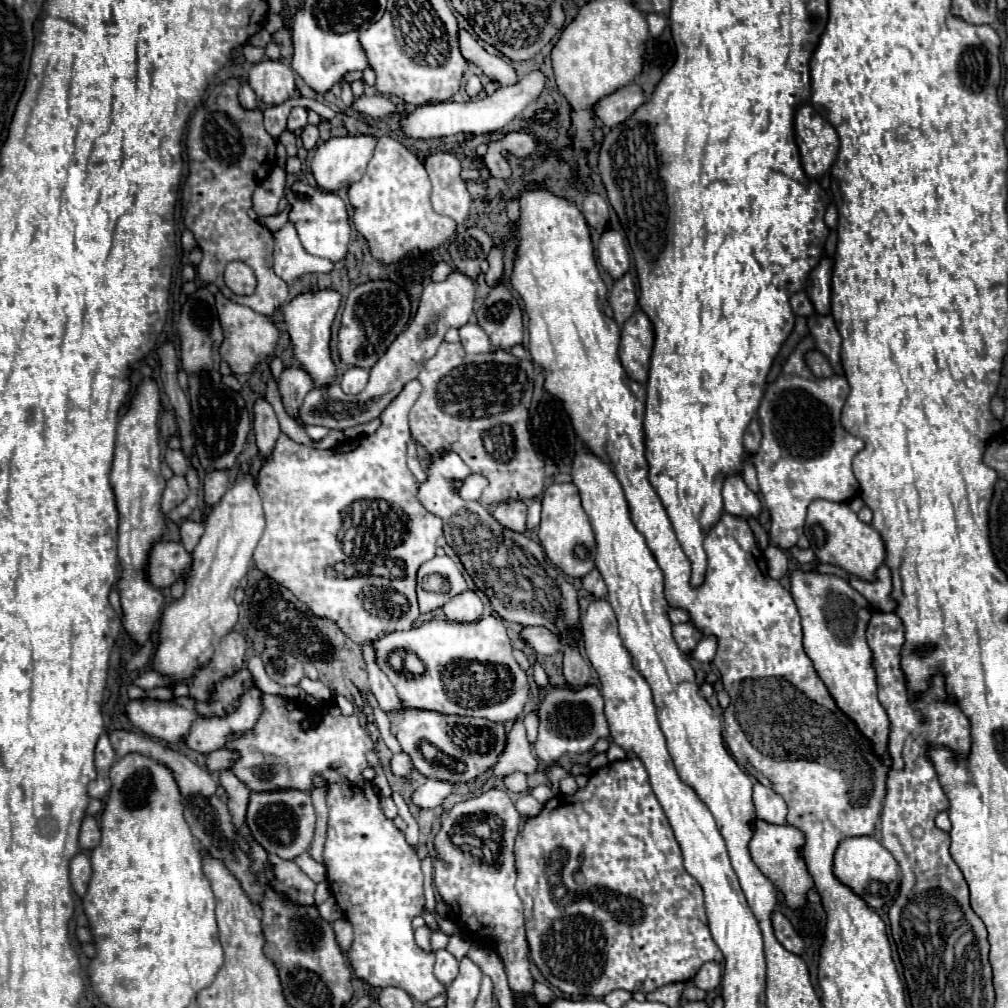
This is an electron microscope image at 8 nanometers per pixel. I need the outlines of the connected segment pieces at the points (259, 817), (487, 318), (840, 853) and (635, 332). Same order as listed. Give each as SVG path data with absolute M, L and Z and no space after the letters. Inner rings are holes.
M277 789L253 793L247 807L247 825L253 837L273 855L281 859L295 859L309 849L315 829L315 809L311 805L311 793L301 789Z
M495 285L491 289L483 307L477 309L477 321L489 335L493 347L511 349L523 339L519 303L503 285Z
M849 837L839 843L835 853L835 875L859 893L873 909L893 901L895 889L899 889L899 863L895 857L873 837Z
M643 311L633 313L621 331L619 357L627 375L639 383L647 381L653 341L655 335L649 317Z

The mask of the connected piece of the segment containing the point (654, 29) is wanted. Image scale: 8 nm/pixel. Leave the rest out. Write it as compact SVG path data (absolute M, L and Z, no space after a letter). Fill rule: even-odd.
M649 13L649 15L647 15L647 23L649 23L649 33L651 33L653 37L659 37L659 35L663 33L665 25L667 25L667 17L663 17L663 15L659 15L659 13Z

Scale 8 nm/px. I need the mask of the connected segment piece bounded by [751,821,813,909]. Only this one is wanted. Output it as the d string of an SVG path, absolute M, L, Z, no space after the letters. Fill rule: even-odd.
M757 821L755 837L751 839L753 861L759 865L759 869L763 869L763 873L767 873L767 877L771 877L771 881L775 881L775 885L779 885L779 889L785 895L787 905L793 909L805 905L805 895L813 887L813 881L809 873L805 871L805 863L801 861L801 855L797 853L801 845L803 845L803 835L799 829L791 825L785 825L785 827L767 825L763 821Z

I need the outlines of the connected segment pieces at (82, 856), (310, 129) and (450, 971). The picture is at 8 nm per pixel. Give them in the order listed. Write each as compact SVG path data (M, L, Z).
M77 853L71 861L71 885L73 891L83 897L87 891L87 883L91 879L91 861L87 853Z
M305 125L303 133L301 133L301 139L303 139L303 145L305 145L307 151L313 149L315 143L319 141L319 129L317 129L317 125Z
M441 949L437 951L437 963L435 963L435 975L439 977L439 981L443 981L445 985L451 985L451 981L455 979L455 973L459 969L459 961L447 951Z

